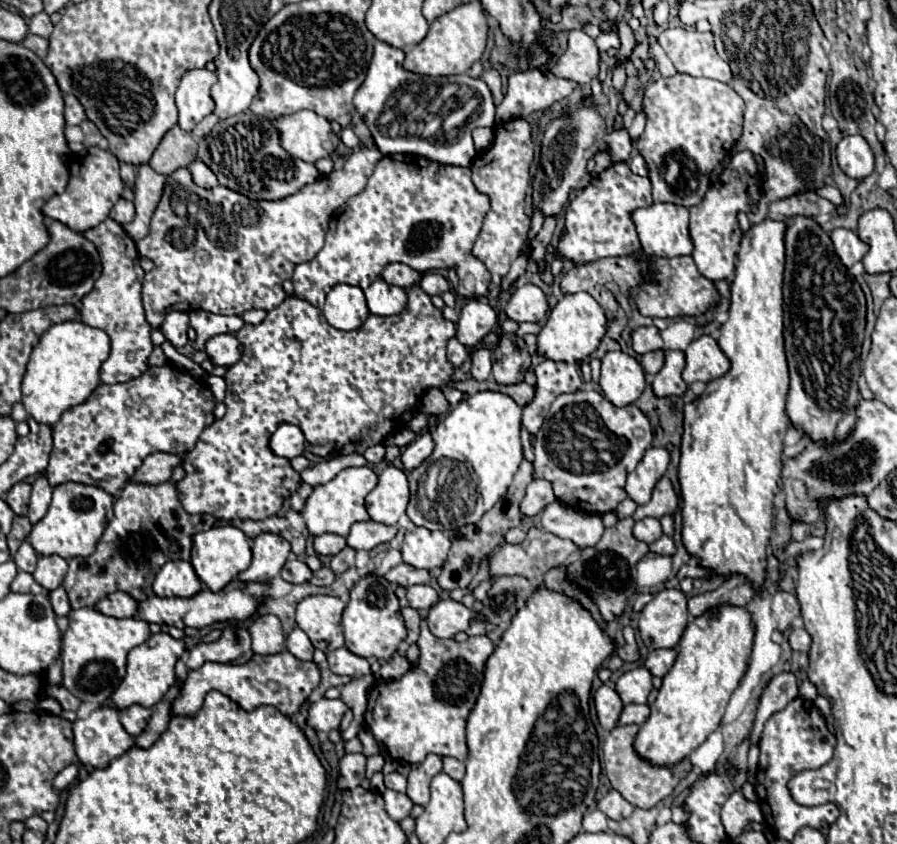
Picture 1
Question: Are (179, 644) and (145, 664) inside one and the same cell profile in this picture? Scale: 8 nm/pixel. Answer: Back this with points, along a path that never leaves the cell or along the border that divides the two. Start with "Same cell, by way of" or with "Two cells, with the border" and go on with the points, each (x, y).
Same cell, by way of (164, 646)

